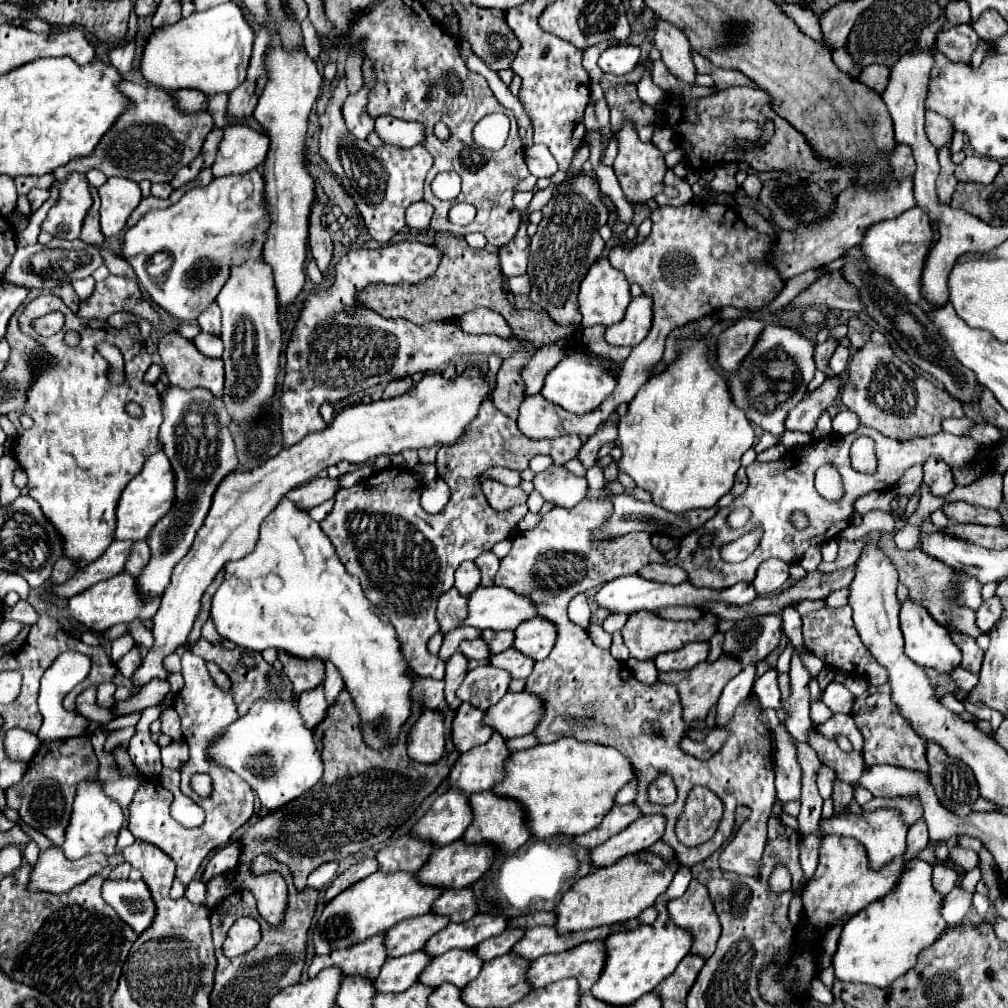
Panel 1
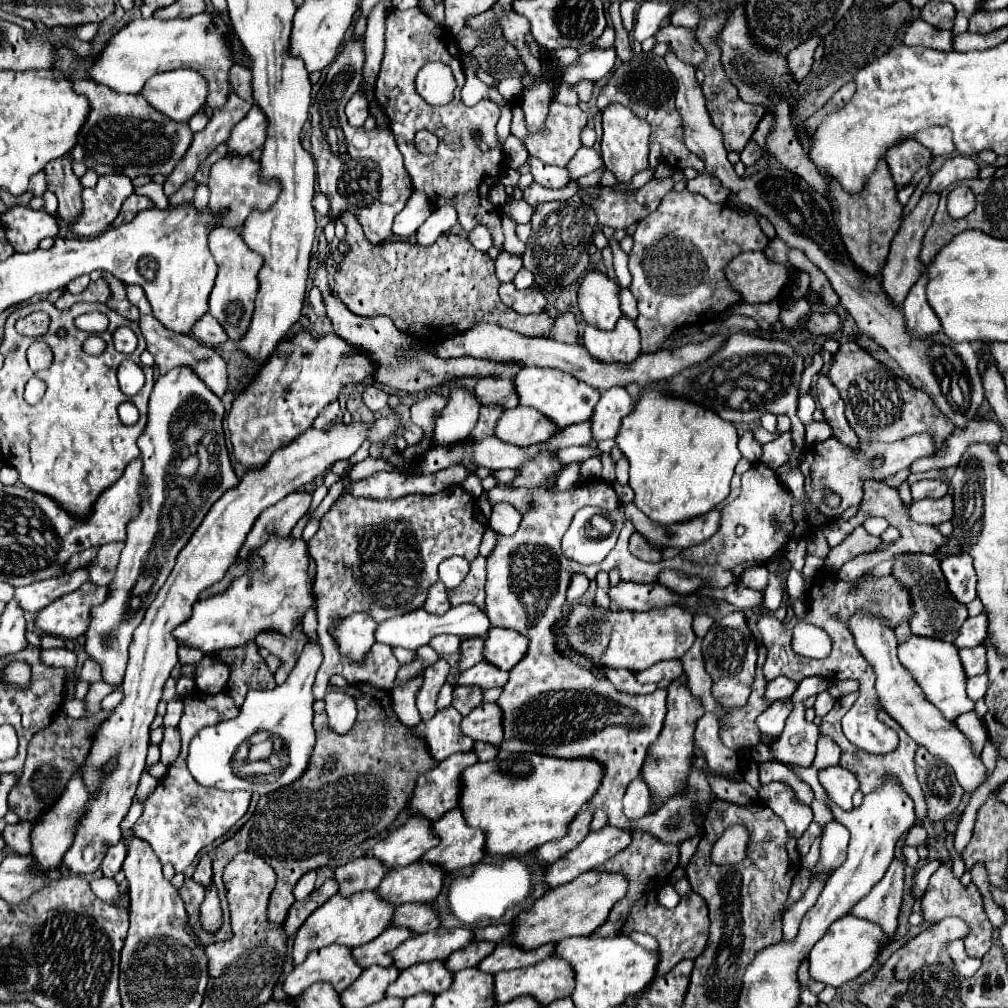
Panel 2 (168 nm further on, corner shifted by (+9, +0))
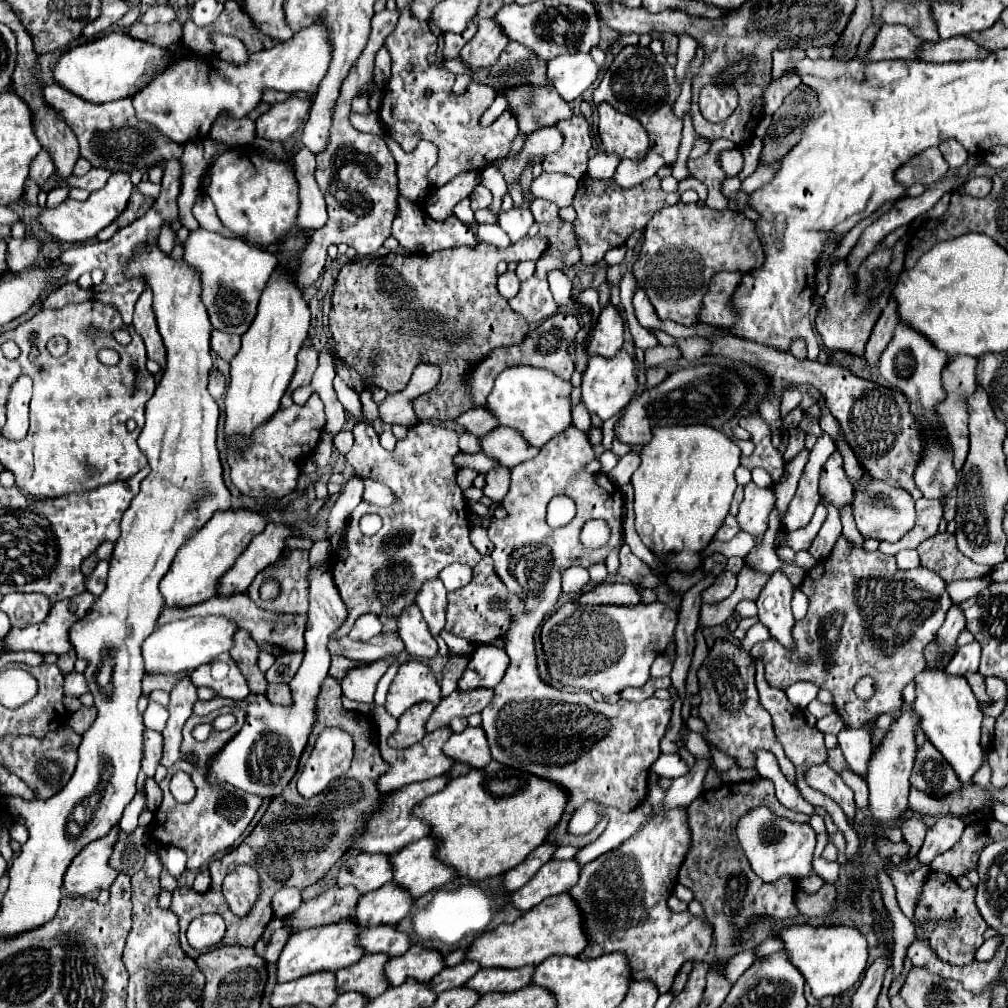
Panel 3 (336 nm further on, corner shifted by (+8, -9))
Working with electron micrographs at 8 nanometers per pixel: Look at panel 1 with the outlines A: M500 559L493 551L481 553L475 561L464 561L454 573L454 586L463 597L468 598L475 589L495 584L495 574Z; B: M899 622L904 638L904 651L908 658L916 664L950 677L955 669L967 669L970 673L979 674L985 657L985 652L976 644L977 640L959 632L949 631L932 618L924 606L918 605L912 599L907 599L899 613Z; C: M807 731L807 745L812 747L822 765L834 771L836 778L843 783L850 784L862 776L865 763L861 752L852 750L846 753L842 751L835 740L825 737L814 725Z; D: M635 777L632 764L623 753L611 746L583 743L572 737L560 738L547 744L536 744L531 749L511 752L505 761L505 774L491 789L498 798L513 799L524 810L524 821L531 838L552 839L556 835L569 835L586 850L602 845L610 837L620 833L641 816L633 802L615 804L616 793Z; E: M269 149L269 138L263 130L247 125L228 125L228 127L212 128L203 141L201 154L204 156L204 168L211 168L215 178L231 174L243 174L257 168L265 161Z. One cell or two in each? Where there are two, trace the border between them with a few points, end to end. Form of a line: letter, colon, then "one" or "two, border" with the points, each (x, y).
A: two, border (474, 561), (473, 563), (480, 574), (479, 586)
B: two, border (951, 631), (951, 639), (961, 653), (961, 667)
C: one
D: two, border (615, 804), (605, 813), (598, 824), (574, 838)
E: two, border (223, 129), (215, 160), (210, 167)

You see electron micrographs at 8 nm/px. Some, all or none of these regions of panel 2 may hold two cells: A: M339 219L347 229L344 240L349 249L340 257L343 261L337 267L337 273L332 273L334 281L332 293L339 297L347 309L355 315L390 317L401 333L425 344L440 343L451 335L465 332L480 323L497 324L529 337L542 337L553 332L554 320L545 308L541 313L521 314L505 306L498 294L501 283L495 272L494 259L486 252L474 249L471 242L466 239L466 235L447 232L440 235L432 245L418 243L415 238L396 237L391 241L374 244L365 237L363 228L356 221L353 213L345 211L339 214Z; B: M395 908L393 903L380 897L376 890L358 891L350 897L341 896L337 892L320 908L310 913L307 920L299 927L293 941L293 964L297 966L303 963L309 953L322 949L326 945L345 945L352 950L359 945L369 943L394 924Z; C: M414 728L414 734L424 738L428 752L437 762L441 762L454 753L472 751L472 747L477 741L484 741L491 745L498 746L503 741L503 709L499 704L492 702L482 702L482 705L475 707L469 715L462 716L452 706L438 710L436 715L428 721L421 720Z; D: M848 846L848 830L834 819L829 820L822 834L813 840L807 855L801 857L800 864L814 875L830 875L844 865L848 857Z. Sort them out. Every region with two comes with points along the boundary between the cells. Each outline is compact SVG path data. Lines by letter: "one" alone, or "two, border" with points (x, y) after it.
A: one
B: one
C: two, border (462, 716), (459, 723), (460, 730), (475, 741)
D: two, border (822, 834), (819, 844), (819, 856), (812, 871)

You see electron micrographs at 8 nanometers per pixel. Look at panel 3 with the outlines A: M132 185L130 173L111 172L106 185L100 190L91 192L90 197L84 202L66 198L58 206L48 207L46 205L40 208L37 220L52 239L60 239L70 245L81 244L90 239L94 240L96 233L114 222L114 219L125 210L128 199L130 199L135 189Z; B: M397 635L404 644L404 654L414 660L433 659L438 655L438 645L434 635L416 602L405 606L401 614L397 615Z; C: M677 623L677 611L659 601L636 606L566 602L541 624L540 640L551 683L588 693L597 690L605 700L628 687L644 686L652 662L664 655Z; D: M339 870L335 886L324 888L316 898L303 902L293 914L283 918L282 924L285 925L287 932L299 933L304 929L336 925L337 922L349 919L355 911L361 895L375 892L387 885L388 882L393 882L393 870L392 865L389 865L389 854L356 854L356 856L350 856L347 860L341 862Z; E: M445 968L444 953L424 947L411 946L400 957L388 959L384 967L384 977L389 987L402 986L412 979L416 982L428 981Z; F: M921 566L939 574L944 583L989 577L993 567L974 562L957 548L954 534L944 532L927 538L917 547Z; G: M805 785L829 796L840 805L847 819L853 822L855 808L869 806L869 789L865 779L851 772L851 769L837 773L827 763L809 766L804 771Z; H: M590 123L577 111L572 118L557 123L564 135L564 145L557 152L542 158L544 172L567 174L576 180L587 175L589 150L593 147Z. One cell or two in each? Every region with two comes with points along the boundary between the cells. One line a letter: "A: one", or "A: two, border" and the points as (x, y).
A: one
B: one
C: one
D: two, border (335, 886), (339, 888), (351, 886), (360, 895)
E: one
F: one
G: two, border (840, 773), (839, 776), (853, 793), (855, 807)
H: one

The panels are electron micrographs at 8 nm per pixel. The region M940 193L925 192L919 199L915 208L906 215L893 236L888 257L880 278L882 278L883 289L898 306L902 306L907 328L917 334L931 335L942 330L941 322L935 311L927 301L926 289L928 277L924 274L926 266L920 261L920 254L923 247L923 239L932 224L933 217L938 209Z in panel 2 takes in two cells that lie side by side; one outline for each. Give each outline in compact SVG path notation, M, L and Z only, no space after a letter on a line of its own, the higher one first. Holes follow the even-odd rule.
M925 192L911 213L903 218L897 234L893 236L891 241L885 266L879 276L882 278L883 289L886 289L891 300L898 306L903 305L903 301L905 301L911 287L924 274L926 266L920 261L923 239L932 224L933 217L938 209L939 200L940 193Z
M922 274L911 287L902 308L908 329L917 334L931 335L942 330L942 325L927 301L927 283L928 277Z

